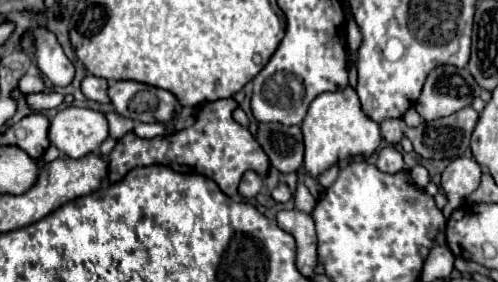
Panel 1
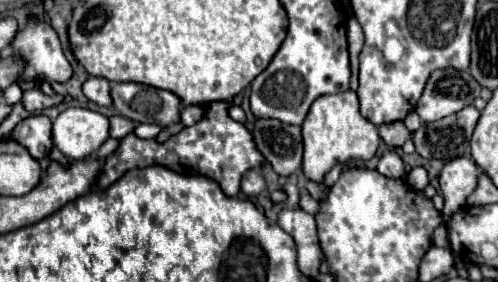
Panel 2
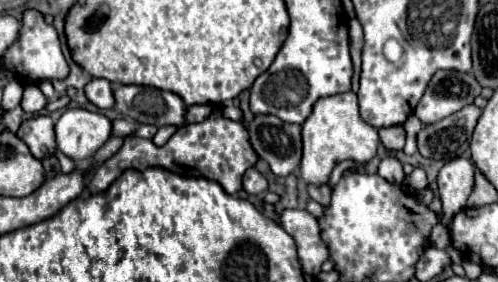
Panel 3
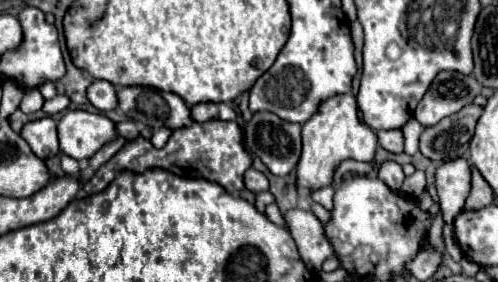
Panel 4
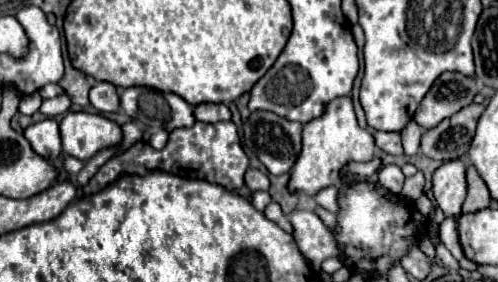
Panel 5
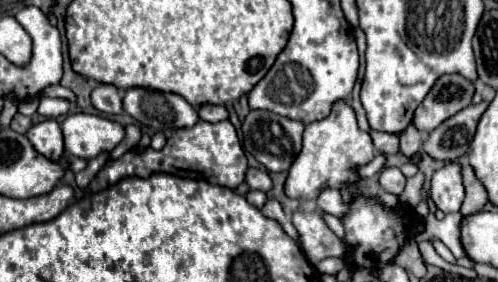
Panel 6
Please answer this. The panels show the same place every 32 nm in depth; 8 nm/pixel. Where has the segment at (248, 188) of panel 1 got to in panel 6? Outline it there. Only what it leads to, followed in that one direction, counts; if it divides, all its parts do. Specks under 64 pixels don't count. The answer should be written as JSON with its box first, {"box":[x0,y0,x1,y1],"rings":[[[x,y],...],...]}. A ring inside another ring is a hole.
{"box":[246,168,272,192],"rings":[[[248,168],[246,182],[248,182],[248,186],[252,190],[262,190],[262,192],[270,192],[272,190],[272,178],[270,178],[270,174],[260,170],[260,168]]]}

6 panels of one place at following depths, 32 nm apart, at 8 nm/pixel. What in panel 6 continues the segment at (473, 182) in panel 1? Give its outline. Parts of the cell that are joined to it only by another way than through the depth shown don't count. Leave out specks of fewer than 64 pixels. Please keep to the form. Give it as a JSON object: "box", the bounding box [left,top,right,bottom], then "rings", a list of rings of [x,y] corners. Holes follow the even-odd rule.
{"box":[430,164,464,214],"rings":[[[446,164],[432,176],[430,198],[444,214],[458,212],[464,200],[464,186],[460,180],[460,164]]]}

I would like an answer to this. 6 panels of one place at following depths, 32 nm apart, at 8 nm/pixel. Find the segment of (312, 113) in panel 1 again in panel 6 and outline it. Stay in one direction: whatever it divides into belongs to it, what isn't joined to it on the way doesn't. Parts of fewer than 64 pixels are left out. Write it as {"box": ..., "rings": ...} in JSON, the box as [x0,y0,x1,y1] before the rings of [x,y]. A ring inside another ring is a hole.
{"box":[286,100,374,198],"rings":[[[340,100],[332,106],[330,116],[324,120],[312,122],[304,130],[304,146],[298,158],[292,162],[286,176],[286,196],[290,198],[318,198],[318,194],[326,188],[346,188],[360,182],[358,166],[368,164],[374,158],[374,144],[368,132],[362,132],[356,124],[356,116],[352,106],[346,100]]]}

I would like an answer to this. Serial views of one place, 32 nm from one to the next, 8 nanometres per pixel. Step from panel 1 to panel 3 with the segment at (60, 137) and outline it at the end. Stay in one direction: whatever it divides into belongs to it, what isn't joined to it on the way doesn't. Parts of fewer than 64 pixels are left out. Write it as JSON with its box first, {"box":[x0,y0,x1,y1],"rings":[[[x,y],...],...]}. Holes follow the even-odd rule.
{"box":[56,108,112,162],"rings":[[[68,108],[56,122],[56,144],[76,162],[90,160],[112,136],[112,122],[100,112]]]}

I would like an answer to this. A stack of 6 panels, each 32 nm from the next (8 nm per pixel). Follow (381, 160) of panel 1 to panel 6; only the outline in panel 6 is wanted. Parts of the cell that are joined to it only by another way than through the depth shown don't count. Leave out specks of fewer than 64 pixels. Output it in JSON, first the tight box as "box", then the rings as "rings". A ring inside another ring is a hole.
{"box":[380,166,406,194],"rings":[[[386,166],[380,172],[380,186],[386,192],[390,192],[390,194],[402,194],[404,192],[404,186],[406,186],[406,178],[404,178],[404,174],[398,168]]]}

